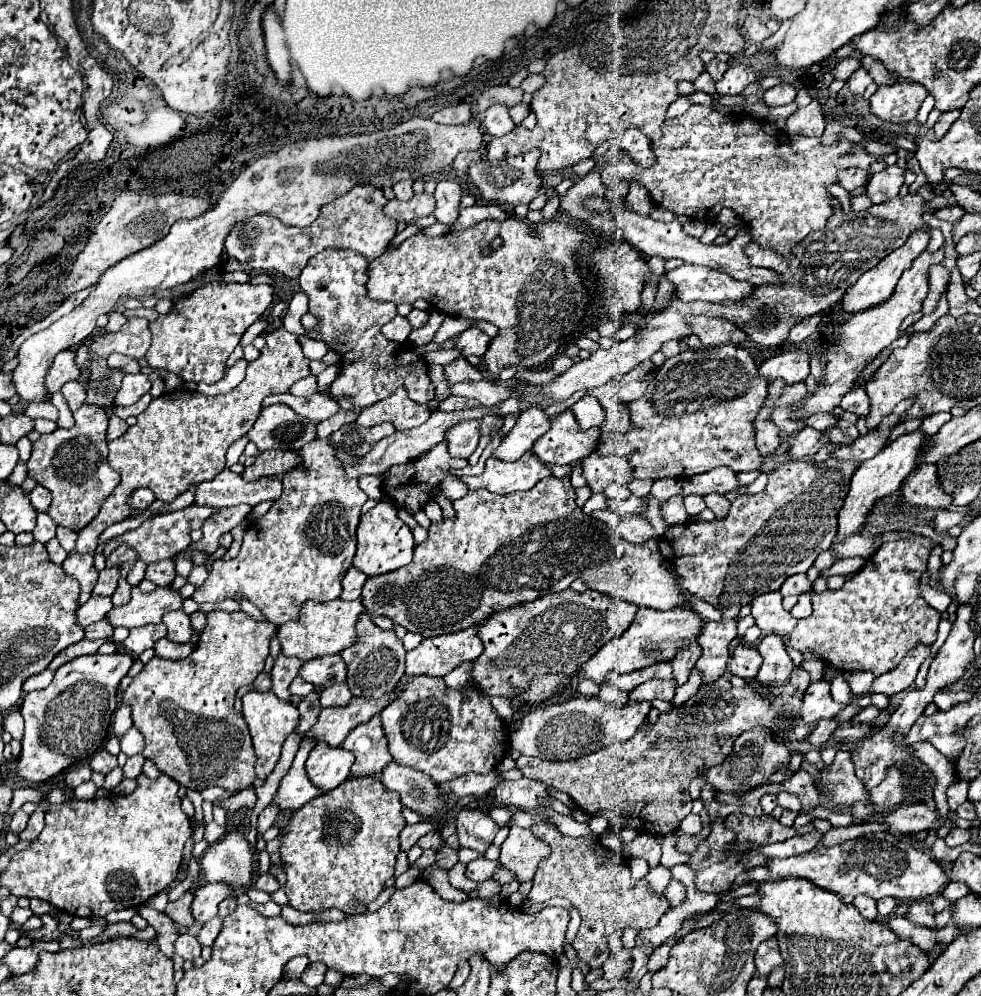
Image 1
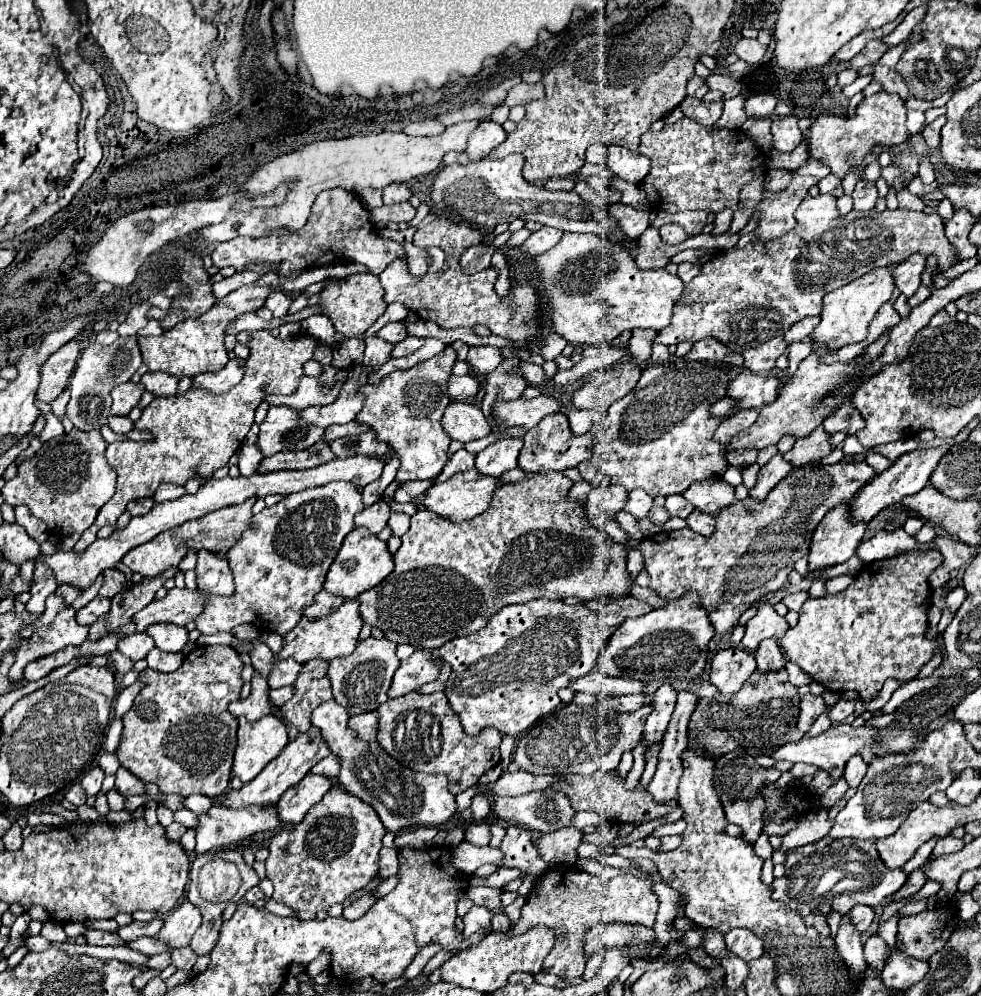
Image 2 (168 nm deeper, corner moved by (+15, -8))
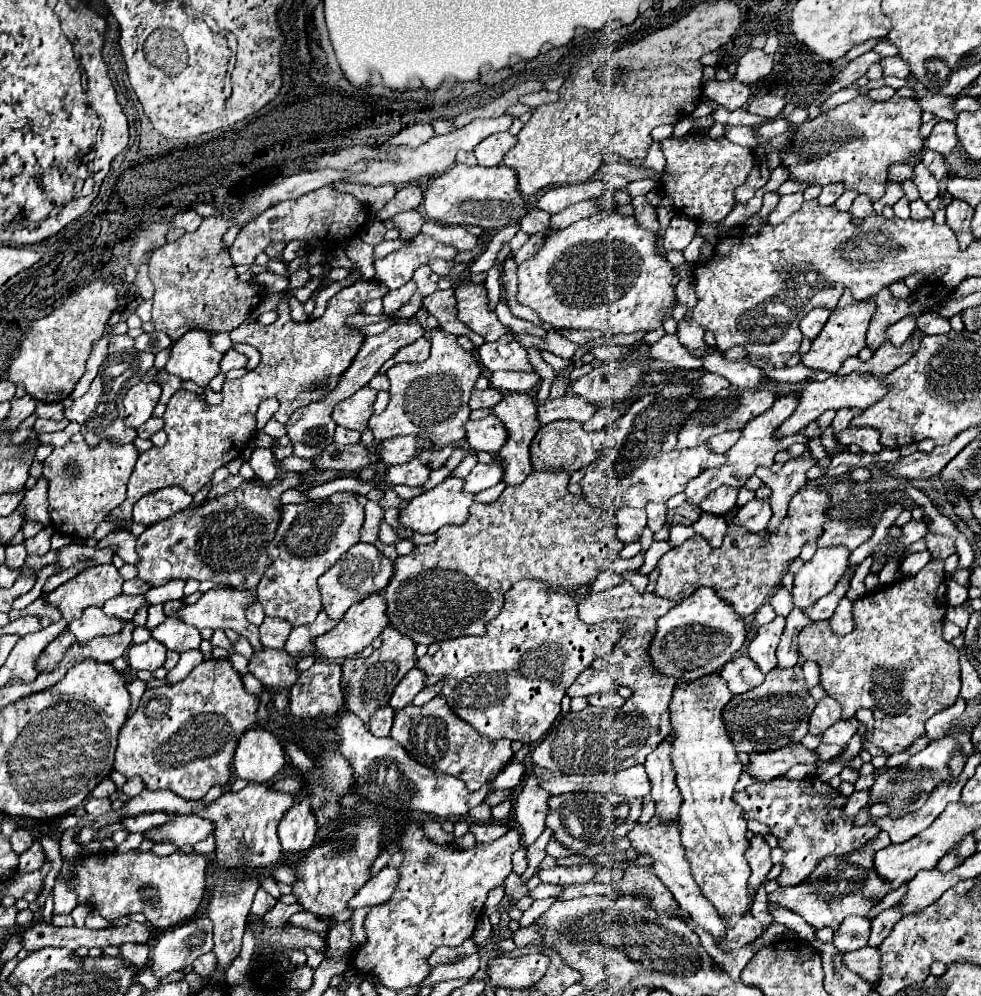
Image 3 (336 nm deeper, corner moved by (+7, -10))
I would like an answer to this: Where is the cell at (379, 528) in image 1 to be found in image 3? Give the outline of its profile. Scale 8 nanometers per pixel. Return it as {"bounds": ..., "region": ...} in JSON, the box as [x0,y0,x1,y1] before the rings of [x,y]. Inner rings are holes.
{"bounds":[318,541,394,619],"region":[[[358,541],[338,559],[338,563],[332,569],[328,569],[318,579],[324,611],[328,611],[328,615],[332,615],[332,619],[342,619],[342,615],[354,603],[360,603],[368,595],[376,595],[378,591],[382,591],[386,587],[386,583],[392,579],[392,573],[394,573],[392,561],[384,553],[380,553],[376,549],[376,545]]]}

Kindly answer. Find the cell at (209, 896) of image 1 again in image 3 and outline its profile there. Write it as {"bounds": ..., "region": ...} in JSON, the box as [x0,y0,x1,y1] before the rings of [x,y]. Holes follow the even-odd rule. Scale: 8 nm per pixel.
{"bounds":[152,917,212,977],"region":[[[208,917],[190,919],[160,935],[152,951],[152,971],[164,977],[172,971],[182,971],[202,953],[212,951],[212,923]]]}

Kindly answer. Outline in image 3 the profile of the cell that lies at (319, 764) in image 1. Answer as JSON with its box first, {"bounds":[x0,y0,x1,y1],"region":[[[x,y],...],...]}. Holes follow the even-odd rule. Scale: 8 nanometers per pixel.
{"bounds":[278,795,318,853],"region":[[[310,795],[298,799],[278,825],[278,837],[284,853],[300,853],[310,849],[318,831],[316,817],[310,809]]]}

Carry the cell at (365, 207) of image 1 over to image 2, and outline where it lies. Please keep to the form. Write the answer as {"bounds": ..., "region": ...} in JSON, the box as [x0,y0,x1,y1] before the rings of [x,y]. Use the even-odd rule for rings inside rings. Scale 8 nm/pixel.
{"bounds":[212,187,406,277],"region":[[[342,187],[328,189],[320,193],[314,201],[311,215],[306,225],[298,231],[278,229],[276,233],[264,237],[236,237],[224,243],[218,243],[212,261],[216,267],[234,267],[238,271],[252,269],[256,273],[268,273],[270,269],[264,263],[280,265],[280,275],[292,277],[310,267],[324,267],[330,263],[354,261],[366,265],[374,275],[382,273],[392,261],[406,259],[406,249],[392,239],[382,239],[374,233],[370,223],[370,213],[358,201],[358,197]]]}

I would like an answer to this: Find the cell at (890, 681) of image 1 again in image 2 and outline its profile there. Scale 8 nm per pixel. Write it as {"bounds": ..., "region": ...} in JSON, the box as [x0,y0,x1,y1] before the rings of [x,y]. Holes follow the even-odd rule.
{"bounds":[828,699,856,723],"region":[[[840,699],[840,701],[838,701],[832,709],[830,709],[830,713],[828,713],[830,721],[832,721],[832,723],[840,723],[840,721],[844,721],[848,715],[852,715],[854,705],[856,705],[856,701],[846,701],[846,699]]]}

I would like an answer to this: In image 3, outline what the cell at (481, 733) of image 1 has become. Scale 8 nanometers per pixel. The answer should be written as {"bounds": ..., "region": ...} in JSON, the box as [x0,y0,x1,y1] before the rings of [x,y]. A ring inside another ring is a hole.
{"bounds":[390,695,512,791],"region":[[[442,695],[434,697],[422,707],[408,705],[394,713],[394,725],[390,737],[406,747],[408,755],[428,769],[450,773],[468,785],[468,791],[478,791],[496,773],[500,773],[512,761],[510,739],[484,739],[476,729],[468,727],[446,703]]]}

